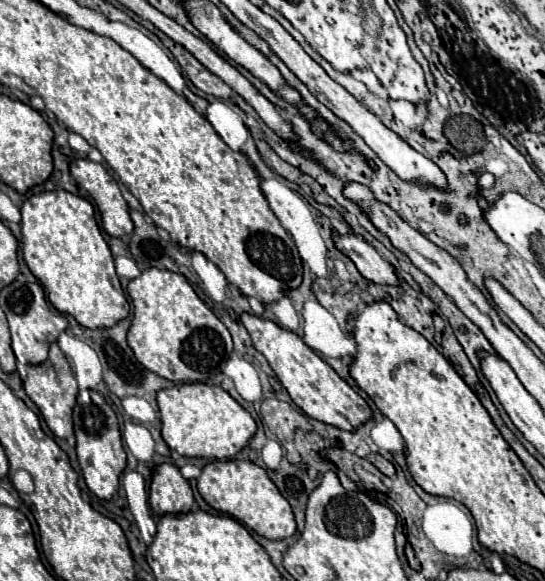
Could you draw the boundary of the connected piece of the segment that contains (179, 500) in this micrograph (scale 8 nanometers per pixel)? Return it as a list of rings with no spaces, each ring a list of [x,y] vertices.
[[[163,463],[157,467],[149,487],[149,505],[157,517],[191,511],[193,491],[173,463]]]

